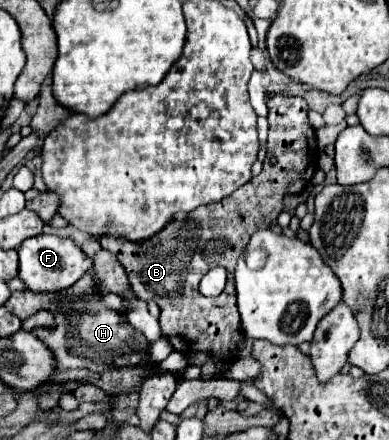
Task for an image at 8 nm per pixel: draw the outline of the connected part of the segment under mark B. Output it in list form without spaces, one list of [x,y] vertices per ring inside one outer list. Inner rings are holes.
[[[268,97],[268,153],[260,177],[248,181],[224,201],[198,207],[186,221],[170,221],[160,233],[144,241],[124,241],[102,237],[100,245],[114,253],[124,265],[134,295],[142,301],[156,301],[160,307],[162,335],[184,355],[208,351],[224,361],[236,359],[236,349],[244,339],[236,309],[234,267],[248,239],[258,229],[268,229],[282,211],[286,193],[302,193],[318,167],[316,133],[308,123],[308,103],[302,97]],[[212,267],[226,267],[228,281],[218,297],[204,297],[198,291],[200,279]]]

